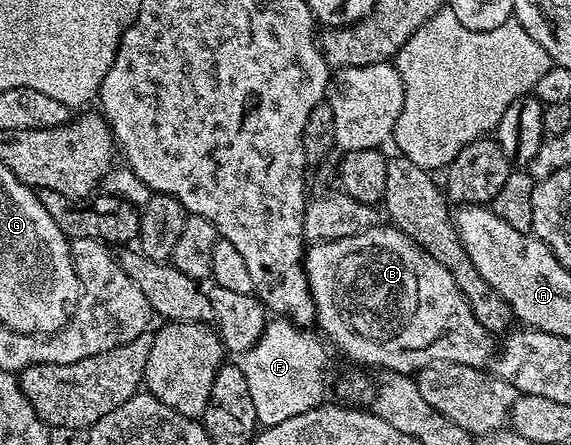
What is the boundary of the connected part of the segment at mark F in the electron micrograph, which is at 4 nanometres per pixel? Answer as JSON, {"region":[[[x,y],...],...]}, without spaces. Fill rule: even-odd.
{"region":[[[274,317],[268,321],[254,348],[242,357],[241,365],[253,399],[255,418],[262,427],[276,426],[324,403],[327,350],[311,332],[288,318]]]}

